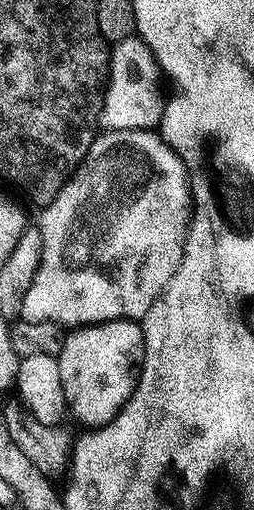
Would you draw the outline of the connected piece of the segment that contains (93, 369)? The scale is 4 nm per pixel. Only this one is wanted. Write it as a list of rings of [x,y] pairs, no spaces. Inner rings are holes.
[[[121,318],[115,322],[101,322],[96,326],[74,328],[65,335],[62,351],[56,357],[60,364],[60,384],[64,384],[67,411],[86,428],[106,426],[122,411],[124,404],[134,395],[136,379],[140,373],[142,357],[146,354],[146,341],[137,321]]]

